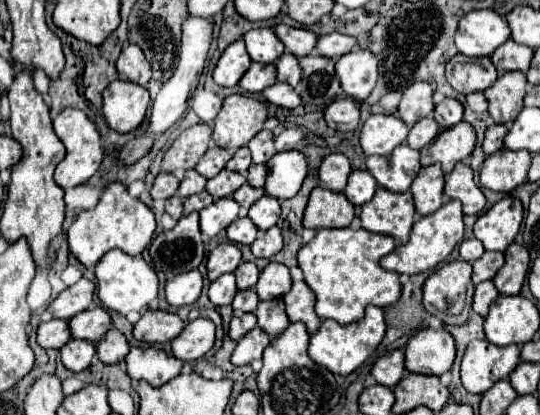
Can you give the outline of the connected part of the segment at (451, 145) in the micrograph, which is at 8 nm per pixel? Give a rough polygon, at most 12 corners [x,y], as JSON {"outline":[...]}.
{"outline":[[461,121],[421,149],[421,165],[449,173],[475,149],[475,129]]}

